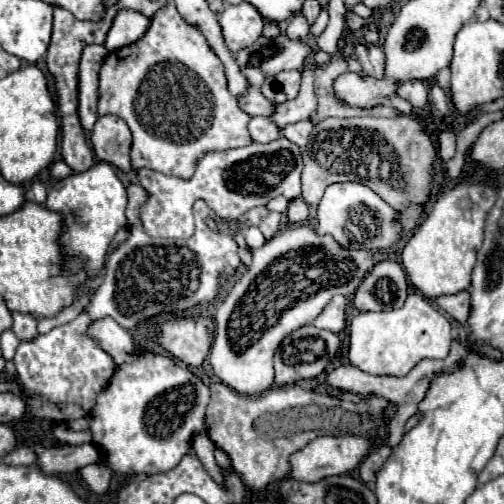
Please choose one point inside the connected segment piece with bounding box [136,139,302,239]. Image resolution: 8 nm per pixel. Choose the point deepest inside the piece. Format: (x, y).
(233, 181)

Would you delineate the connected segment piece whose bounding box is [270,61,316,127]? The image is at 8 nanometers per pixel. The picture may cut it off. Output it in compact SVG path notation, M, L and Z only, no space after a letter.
M308 61L302 69L302 85L300 85L300 93L296 99L288 101L288 103L276 103L276 111L270 115L270 119L278 125L278 127L284 127L284 125L290 125L290 123L296 123L296 121L302 121L302 119L310 119L310 115L314 113L316 109L316 95L314 95L314 79L316 79L316 73L314 73L314 63Z

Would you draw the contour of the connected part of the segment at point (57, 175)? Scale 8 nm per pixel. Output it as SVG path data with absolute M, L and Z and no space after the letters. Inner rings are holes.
M59 159L50 166L49 173L54 179L60 180L73 173L73 170L62 159Z

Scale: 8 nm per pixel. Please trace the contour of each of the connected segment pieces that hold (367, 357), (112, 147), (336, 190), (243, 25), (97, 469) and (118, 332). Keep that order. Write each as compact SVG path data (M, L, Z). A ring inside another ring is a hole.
M420 293L408 295L402 309L380 313L360 313L350 323L348 359L354 367L370 375L404 377L422 359L444 359L450 351L452 327L448 319L438 313Z
M114 115L98 117L92 129L92 147L100 161L116 165L120 171L130 171L130 143L132 135L128 125Z
M332 183L332 187L326 187L316 209L314 231L316 235L332 235L340 247L364 247L376 253L388 251L402 239L400 223L396 223L396 209L362 183Z
M250 3L228 5L218 17L218 23L224 35L224 45L232 51L232 55L244 47L250 47L262 35L264 27L264 19Z
M92 463L84 469L80 469L80 475L94 493L106 493L108 491L108 485L112 479L112 471L108 467L100 467L98 463Z
M112 317L96 319L96 323L88 327L88 337L96 341L102 351L108 351L114 361L124 361L128 359L128 353L132 353L128 331L120 327Z

